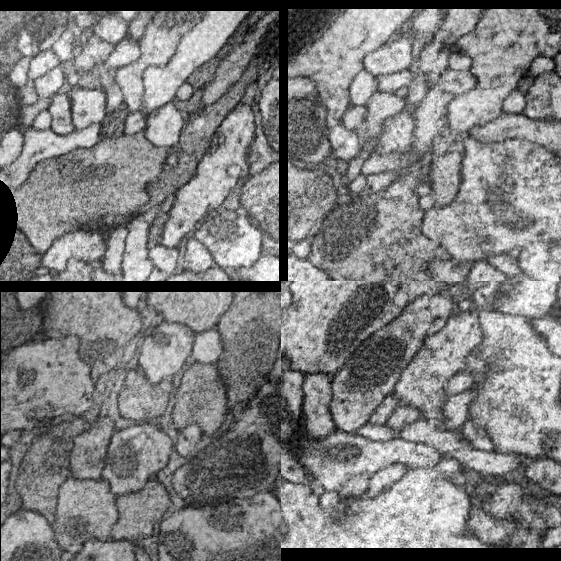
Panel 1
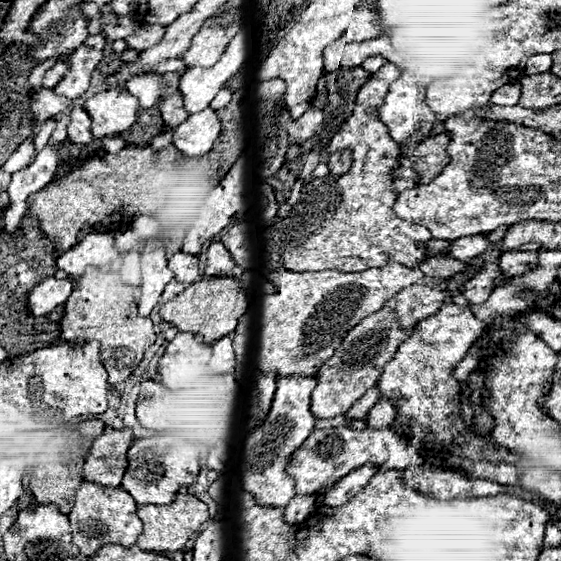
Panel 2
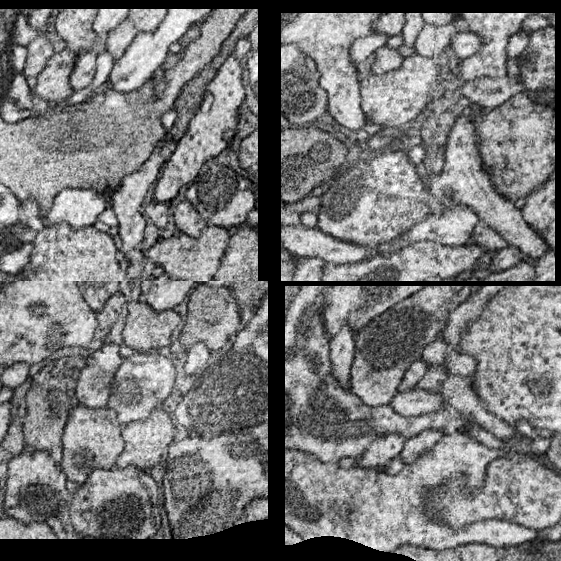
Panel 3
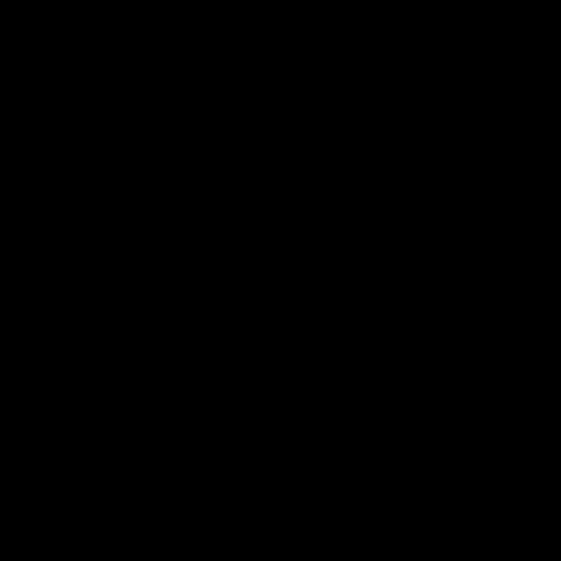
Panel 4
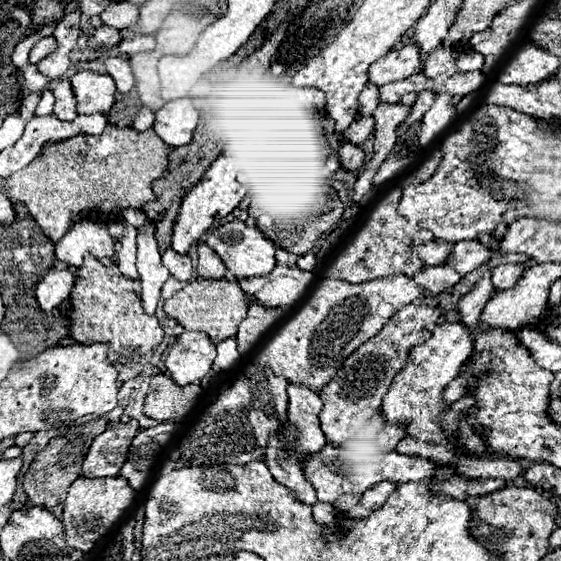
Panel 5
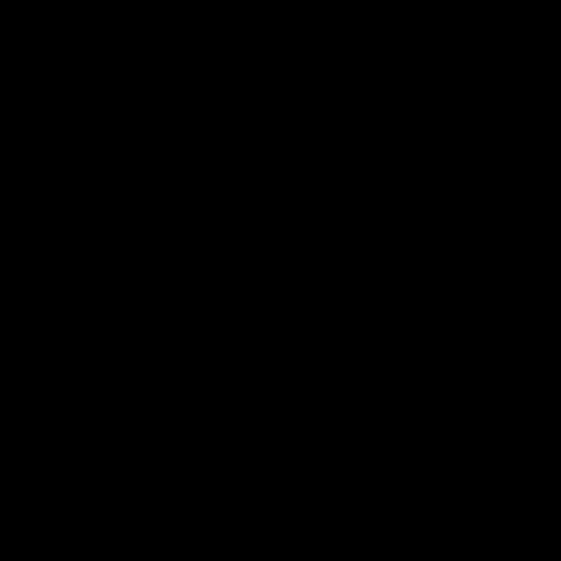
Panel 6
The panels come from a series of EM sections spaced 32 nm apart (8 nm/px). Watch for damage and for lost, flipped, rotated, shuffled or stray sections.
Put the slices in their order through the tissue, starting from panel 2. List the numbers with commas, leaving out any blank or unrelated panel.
2, 5, 1, 3

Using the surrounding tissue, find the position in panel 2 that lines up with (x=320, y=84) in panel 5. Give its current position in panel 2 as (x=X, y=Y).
(x=281, y=73)

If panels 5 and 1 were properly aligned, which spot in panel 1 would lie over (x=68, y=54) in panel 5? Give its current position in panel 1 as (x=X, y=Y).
(x=64, y=70)

